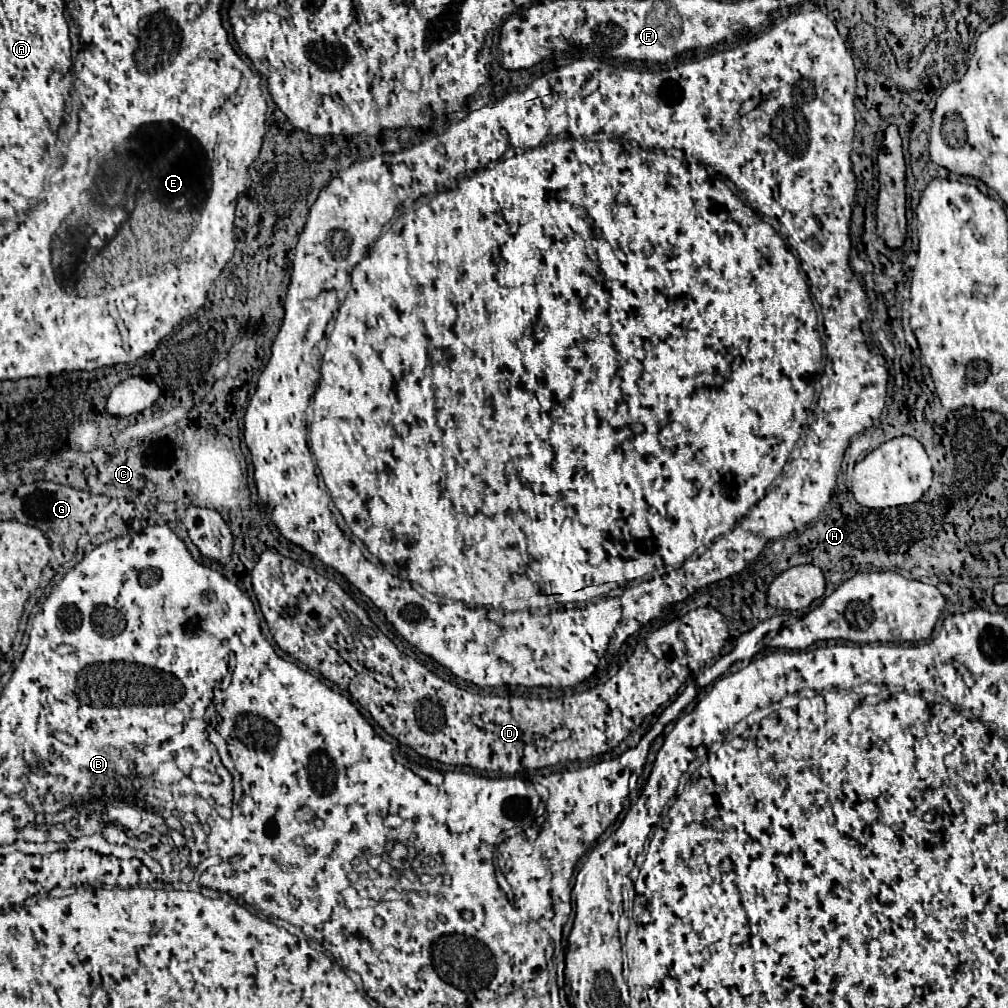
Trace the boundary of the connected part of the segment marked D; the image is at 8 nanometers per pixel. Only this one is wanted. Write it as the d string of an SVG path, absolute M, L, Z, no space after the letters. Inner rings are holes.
M263 552L261 558L259 558L259 562L255 564L255 568L253 568L251 572L251 582L253 594L255 594L255 598L259 600L259 608L261 608L263 616L265 616L265 622L267 622L269 632L273 634L277 646L279 646L283 652L287 652L291 658L295 658L297 662L303 662L307 668L319 672L319 674L321 674L323 678L327 678L329 682L333 682L333 684L337 684L341 690L349 692L351 698L357 700L357 702L371 714L371 718L373 718L389 736L393 736L393 738L399 740L401 744L413 748L419 756L427 756L429 760L437 760L437 762L443 762L443 764L471 766L471 768L477 768L477 770L493 770L493 772L503 772L503 774L515 774L515 772L519 772L519 768L545 768L545 766L555 766L555 764L567 762L567 760L579 760L579 694L563 696L563 698L555 698L555 700L531 700L531 698L521 698L521 696L503 696L503 698L501 698L501 696L487 696L487 698L483 698L483 696L479 696L479 694L465 692L465 690L461 690L459 686L453 686L453 684L449 684L449 682L443 682L439 676L435 676L433 672L429 672L423 664L419 664L417 660L413 660L413 658L409 658L407 654L399 652L397 646L369 620L367 612L365 612L363 608L359 608L359 606L341 590L339 584L335 584L333 580L327 580L327 578L319 576L313 568L307 568L307 566L303 566L303 564L291 560L291 558L285 558L285 556L281 556L281 554ZM331 598L337 598L337 600L345 602L345 610L347 610L351 616L349 616L349 618L343 616L343 614L331 604ZM363 636L371 638L371 642L373 642L371 648L365 648L365 646L363 646L363 642L361 642Z

